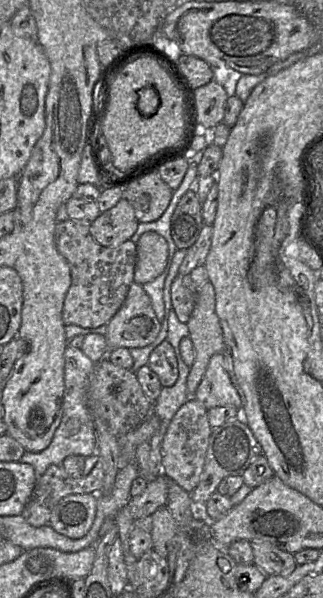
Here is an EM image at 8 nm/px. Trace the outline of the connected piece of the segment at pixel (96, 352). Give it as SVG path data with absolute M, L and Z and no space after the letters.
M87 334L80 349L67 346L64 353L64 401L61 422L50 445L40 452L25 452L20 462L33 466L36 476L41 476L50 465L62 464L69 455L88 457L97 452L96 429L87 404L87 391L95 363L109 353L106 338L102 334Z

